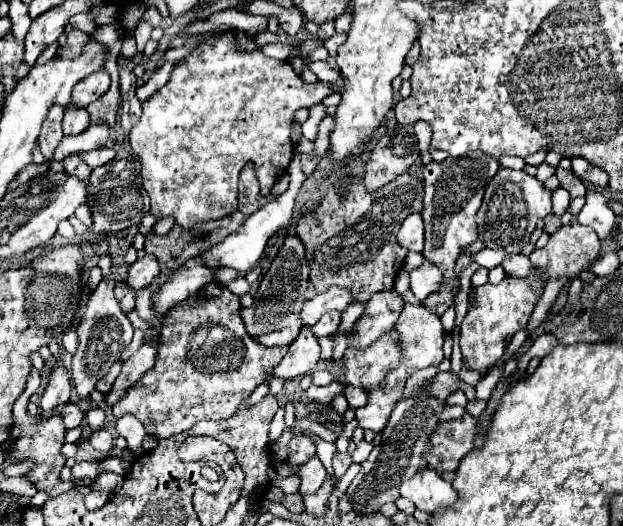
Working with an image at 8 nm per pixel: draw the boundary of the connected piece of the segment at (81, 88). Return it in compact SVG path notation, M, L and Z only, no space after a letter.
M105 69L81 79L75 87L73 87L73 95L71 95L71 103L77 107L87 107L89 103L93 103L95 99L99 99L103 93L107 93L111 85L111 77Z

